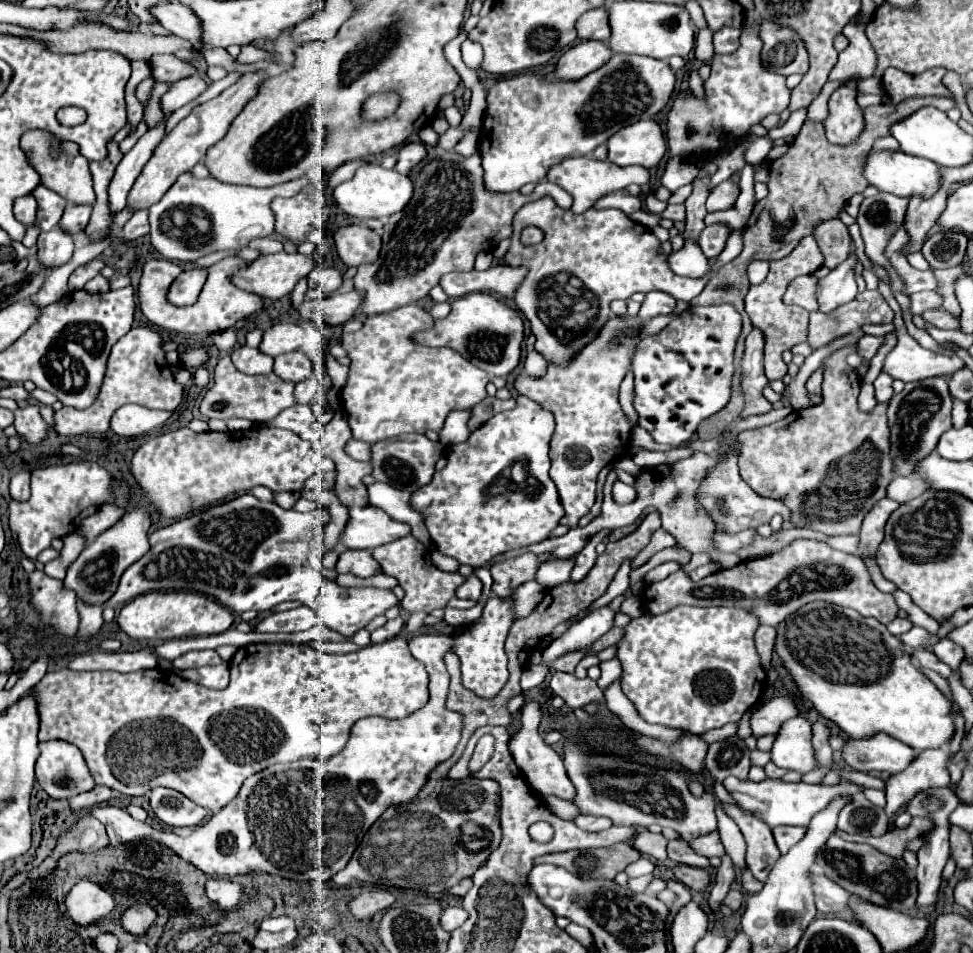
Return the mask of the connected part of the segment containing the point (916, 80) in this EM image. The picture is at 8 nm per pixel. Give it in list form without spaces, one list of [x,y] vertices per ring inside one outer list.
[[[887,68],[881,82],[885,92],[891,96],[891,102],[901,102],[911,96],[951,96],[951,92],[943,86],[945,68],[933,68],[921,74],[905,74],[897,68]]]

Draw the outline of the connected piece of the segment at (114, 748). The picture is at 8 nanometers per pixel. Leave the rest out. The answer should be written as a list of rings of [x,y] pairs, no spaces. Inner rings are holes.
[[[396,636],[381,644],[371,644],[359,652],[353,654],[325,654],[309,644],[293,644],[293,642],[275,642],[275,644],[249,644],[237,650],[230,665],[230,682],[225,690],[211,690],[201,684],[189,682],[175,672],[165,672],[159,668],[153,670],[139,670],[139,672],[73,672],[73,670],[59,670],[59,672],[46,673],[42,680],[36,684],[37,702],[39,702],[40,726],[38,732],[39,741],[65,740],[75,744],[83,756],[85,762],[95,778],[97,784],[105,784],[113,788],[115,792],[127,794],[127,796],[141,796],[147,794],[155,786],[167,786],[173,790],[179,790],[189,800],[193,800],[199,806],[205,806],[211,812],[219,812],[233,796],[237,796],[241,784],[245,778],[249,778],[255,772],[261,772],[277,762],[293,762],[301,758],[321,758],[327,760],[343,750],[343,746],[349,740],[351,726],[359,718],[367,716],[381,716],[381,718],[405,718],[425,706],[429,692],[427,692],[427,670],[421,662],[417,662],[409,652],[408,642]]]

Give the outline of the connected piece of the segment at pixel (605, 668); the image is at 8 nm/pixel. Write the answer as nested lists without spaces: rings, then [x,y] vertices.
[[[613,658],[609,662],[601,662],[599,668],[601,668],[601,678],[597,680],[597,684],[599,684],[601,690],[607,690],[615,680],[619,680],[619,676],[621,676],[621,664],[617,662],[617,658]]]

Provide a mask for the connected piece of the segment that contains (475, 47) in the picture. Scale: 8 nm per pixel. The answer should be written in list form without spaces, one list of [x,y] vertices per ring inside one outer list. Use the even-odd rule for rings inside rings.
[[[467,38],[467,40],[461,44],[461,50],[463,50],[463,62],[465,62],[469,68],[479,70],[479,64],[481,64],[481,60],[483,60],[483,50],[481,50],[479,42],[475,44],[473,40]]]

